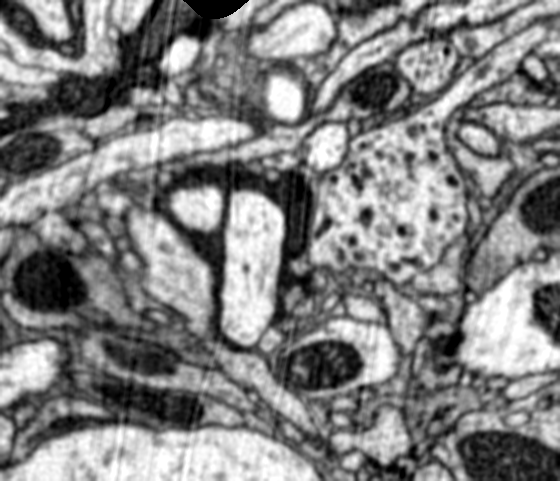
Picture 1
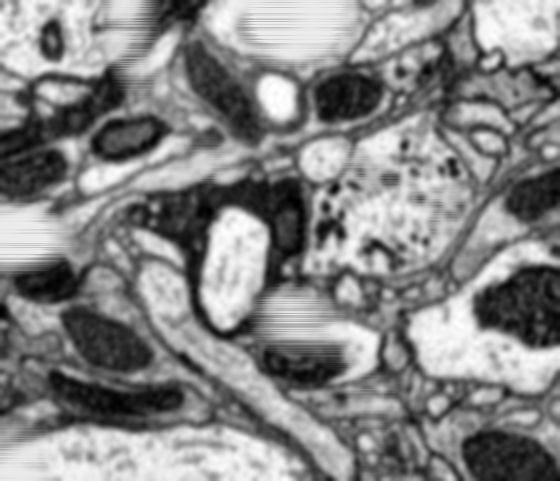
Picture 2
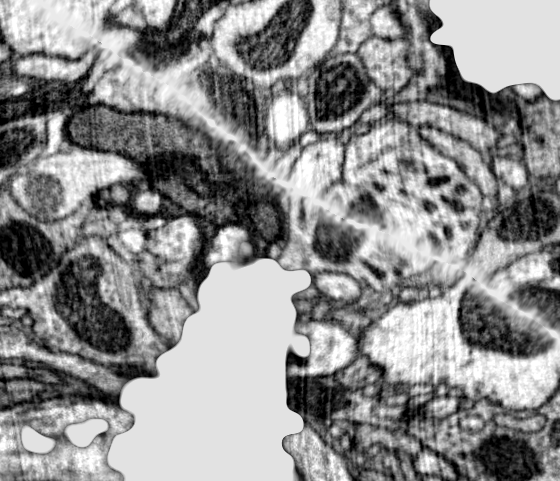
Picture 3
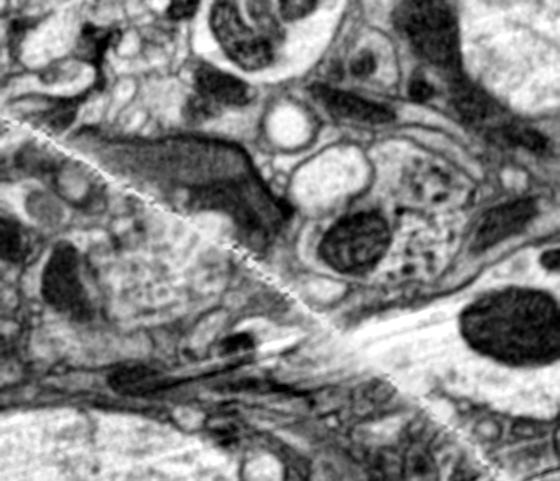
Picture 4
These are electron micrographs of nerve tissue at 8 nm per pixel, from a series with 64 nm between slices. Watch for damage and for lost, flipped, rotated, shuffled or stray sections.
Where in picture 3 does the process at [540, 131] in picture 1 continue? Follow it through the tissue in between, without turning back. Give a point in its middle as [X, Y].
[461, 126]

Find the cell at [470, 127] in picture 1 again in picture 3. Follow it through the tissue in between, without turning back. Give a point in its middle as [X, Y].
[509, 172]

